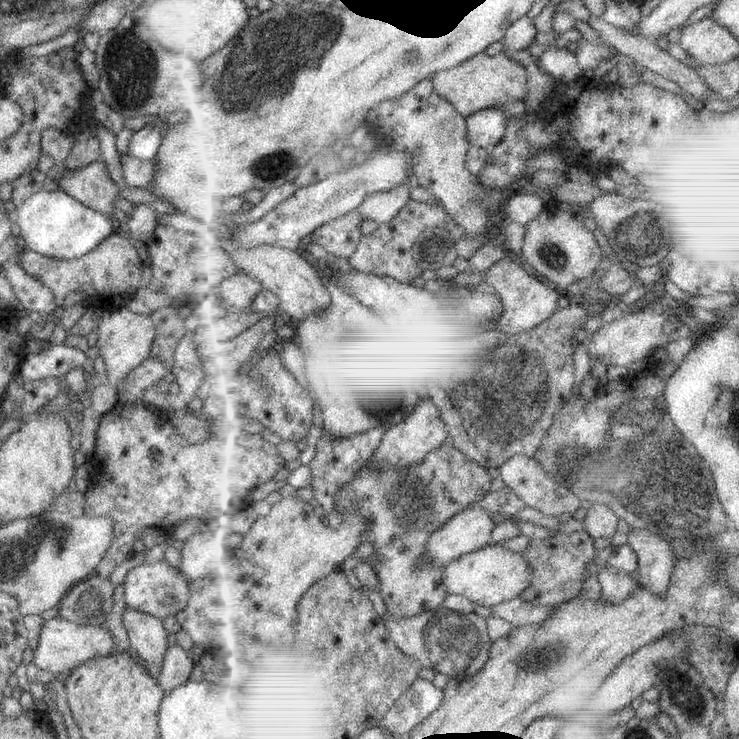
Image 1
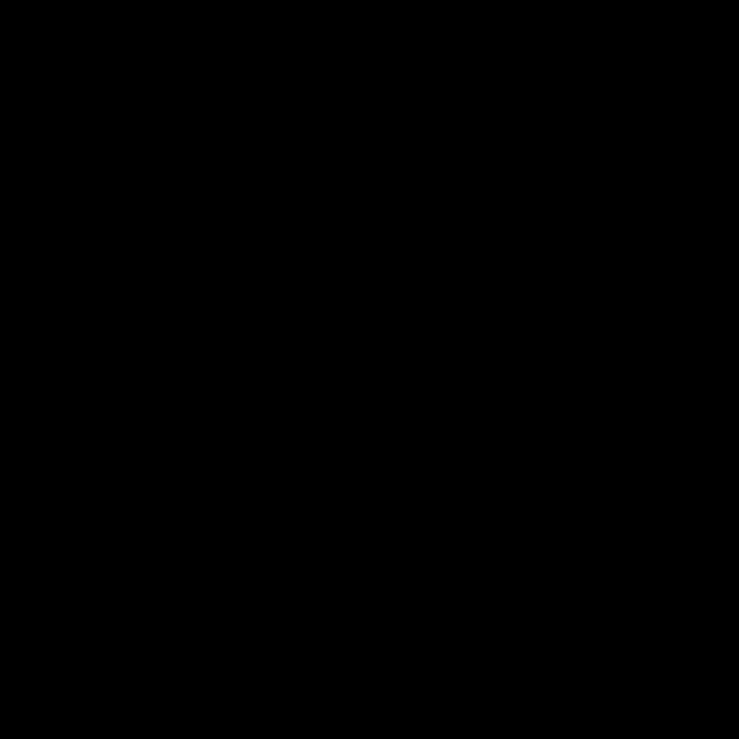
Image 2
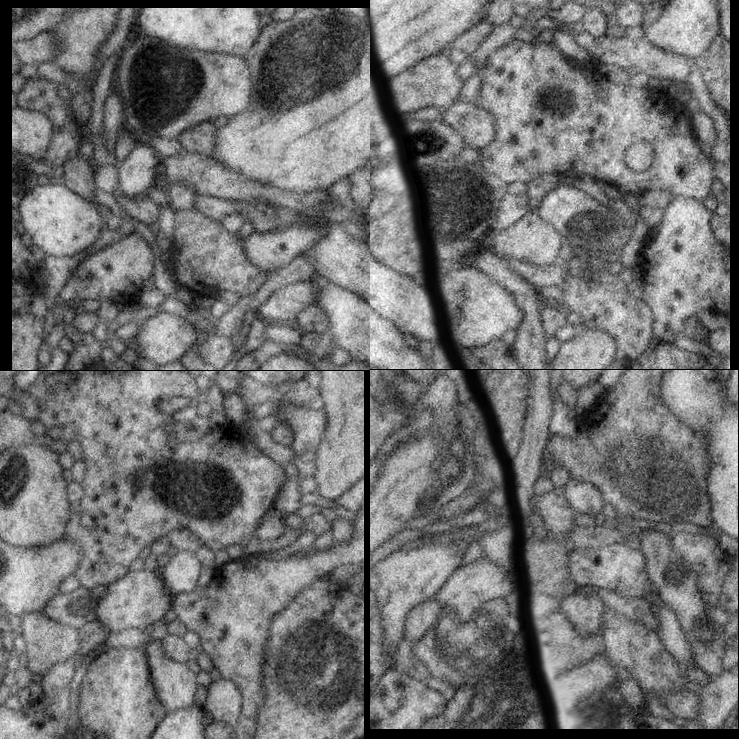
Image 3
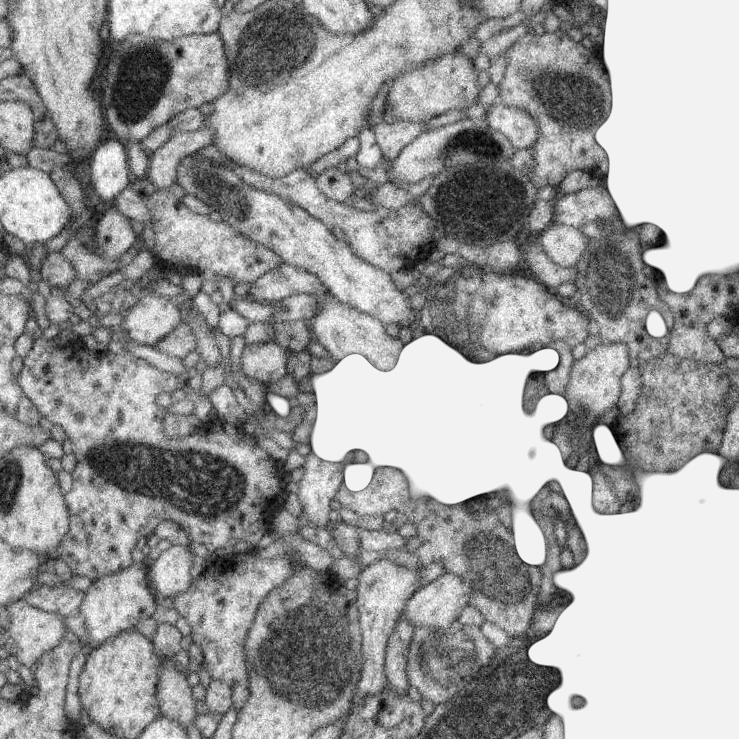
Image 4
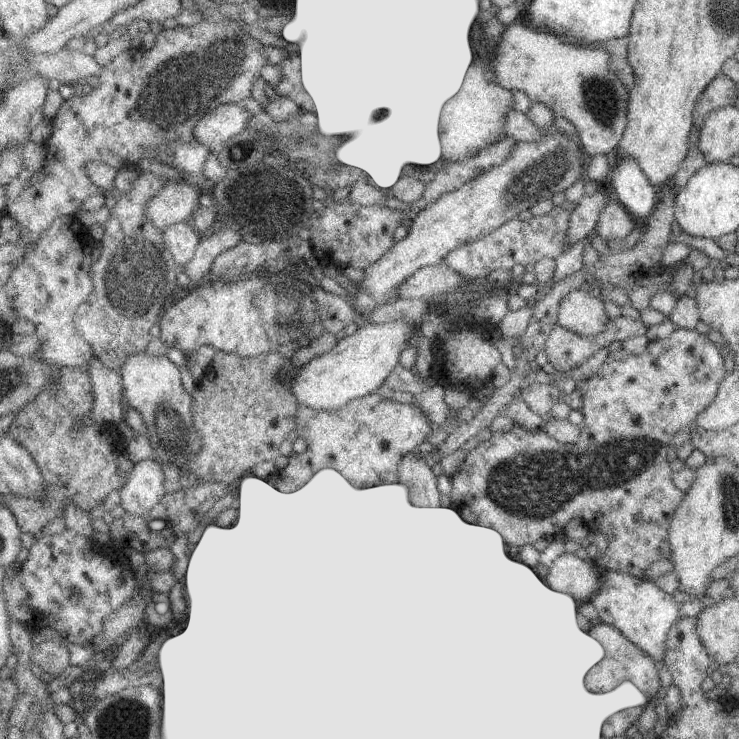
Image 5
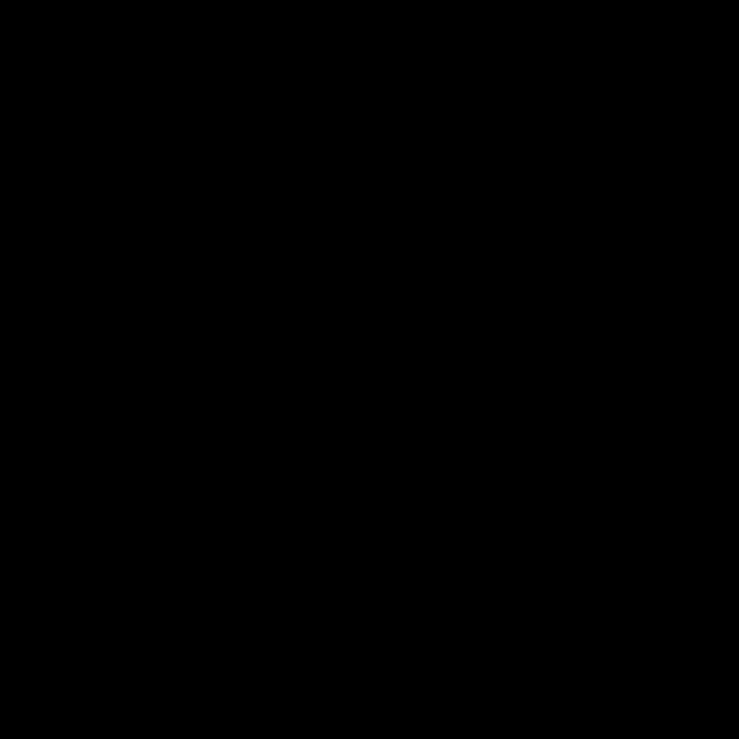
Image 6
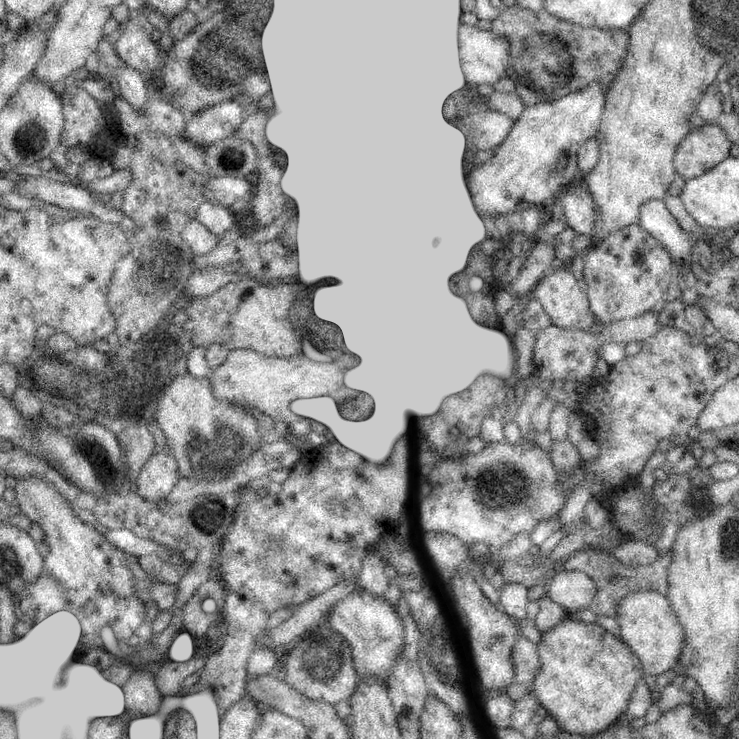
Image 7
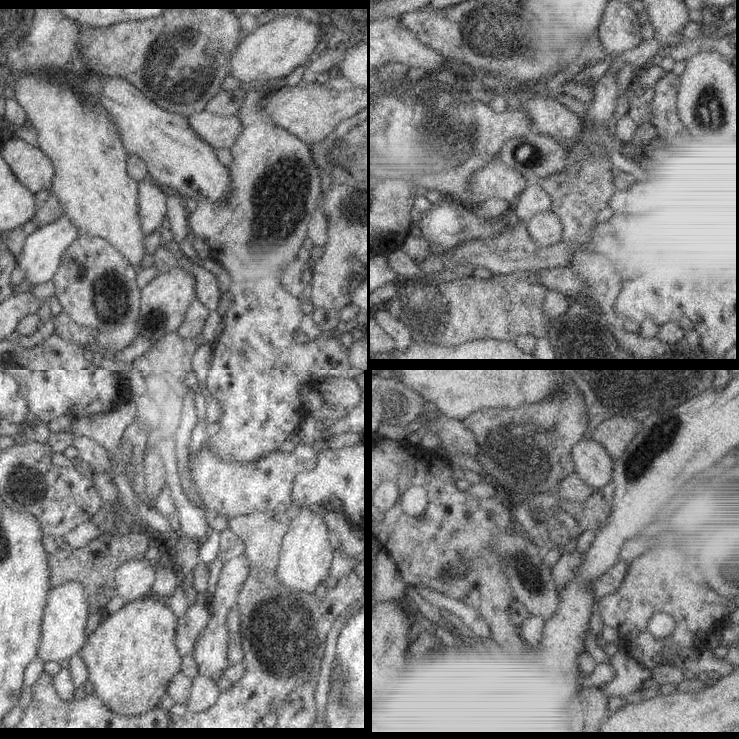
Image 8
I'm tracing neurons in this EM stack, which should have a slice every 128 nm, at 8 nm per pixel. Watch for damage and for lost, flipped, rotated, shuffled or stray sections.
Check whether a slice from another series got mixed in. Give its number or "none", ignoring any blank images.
none

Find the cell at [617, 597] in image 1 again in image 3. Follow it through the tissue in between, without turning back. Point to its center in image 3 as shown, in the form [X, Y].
[582, 607]

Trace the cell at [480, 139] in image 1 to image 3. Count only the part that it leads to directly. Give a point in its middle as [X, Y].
[477, 126]

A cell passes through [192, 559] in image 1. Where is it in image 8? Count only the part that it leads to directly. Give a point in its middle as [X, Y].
[134, 580]

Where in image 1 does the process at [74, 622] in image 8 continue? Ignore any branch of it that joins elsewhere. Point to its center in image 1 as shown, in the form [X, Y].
[156, 588]

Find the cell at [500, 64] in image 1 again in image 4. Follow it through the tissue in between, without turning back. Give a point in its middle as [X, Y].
[449, 82]

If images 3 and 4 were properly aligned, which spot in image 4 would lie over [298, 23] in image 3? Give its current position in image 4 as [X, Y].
[263, 14]

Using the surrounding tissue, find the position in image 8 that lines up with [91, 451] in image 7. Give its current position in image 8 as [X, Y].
[658, 446]

